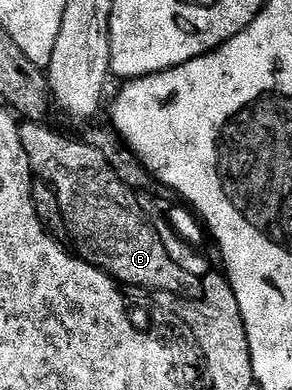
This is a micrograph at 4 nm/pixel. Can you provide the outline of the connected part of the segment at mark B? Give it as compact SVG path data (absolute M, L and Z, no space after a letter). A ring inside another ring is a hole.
M26 121L21 128L21 139L34 175L48 182L59 196L65 229L68 237L73 237L72 249L84 262L110 274L114 282L125 288L142 286L147 292L199 299L202 279L185 272L167 256L156 226L141 207L141 198L115 176L110 159L83 140L64 138L49 124Z

